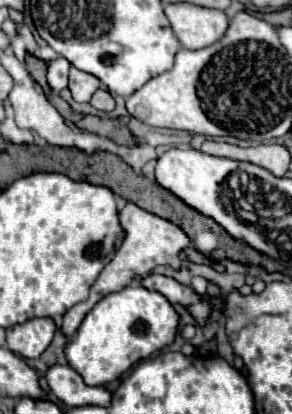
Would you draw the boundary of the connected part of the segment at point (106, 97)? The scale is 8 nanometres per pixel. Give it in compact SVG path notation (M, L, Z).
M98 89L98 91L92 95L90 105L96 107L98 111L114 111L114 99L112 99L112 95L110 95L106 89Z

